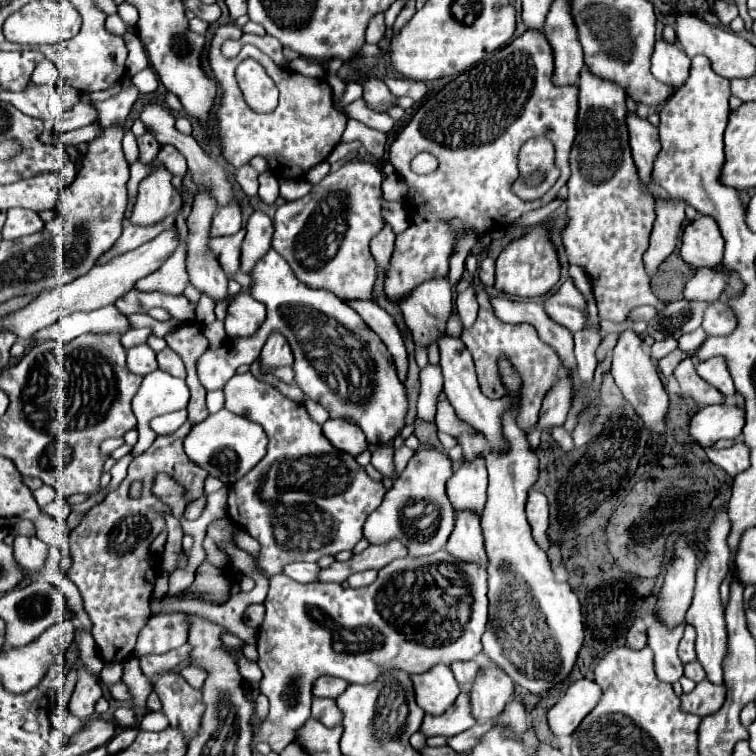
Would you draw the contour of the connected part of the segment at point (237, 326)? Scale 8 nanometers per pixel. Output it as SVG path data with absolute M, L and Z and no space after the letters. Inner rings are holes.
M246 293L232 297L226 311L226 333L228 337L246 337L252 335L262 321L266 319L266 307L260 301L252 299Z

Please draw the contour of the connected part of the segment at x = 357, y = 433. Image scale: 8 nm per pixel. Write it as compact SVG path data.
M328 419L322 425L324 437L340 451L350 453L352 457L360 455L362 451L368 449L368 443L364 439L364 433L358 425L346 421L346 419Z

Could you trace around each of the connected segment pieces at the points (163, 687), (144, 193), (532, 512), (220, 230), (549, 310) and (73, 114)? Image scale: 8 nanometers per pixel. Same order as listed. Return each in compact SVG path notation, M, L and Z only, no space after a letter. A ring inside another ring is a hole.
M160 671L152 677L152 687L162 701L162 711L170 719L172 727L178 727L186 739L190 739L202 717L202 691L186 683L186 679L174 671Z
M160 161L152 163L152 171L138 185L138 197L130 221L136 225L154 225L182 205L180 191L172 185L172 173Z
M530 489L528 499L526 499L526 517L532 527L532 537L534 541L548 551L550 541L548 541L548 500L540 491Z
M232 199L230 203L222 205L218 209L218 213L214 215L212 221L212 229L210 229L210 237L218 237L218 235L232 235L242 227L242 213L240 213L240 205Z
M568 279L554 295L546 299L544 311L568 331L578 331L586 325L586 299L574 287L572 279Z
M82 101L82 103L74 105L72 109L68 109L66 113L62 113L62 117L58 117L58 119L54 121L54 131L62 135L62 133L68 133L68 131L72 131L72 129L80 129L80 127L84 127L84 125L90 125L90 123L94 123L96 119L98 119L96 107Z

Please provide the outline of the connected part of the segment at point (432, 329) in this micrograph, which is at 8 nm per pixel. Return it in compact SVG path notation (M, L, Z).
M448 275L420 283L398 305L414 341L426 347L440 337L452 313L452 285Z

